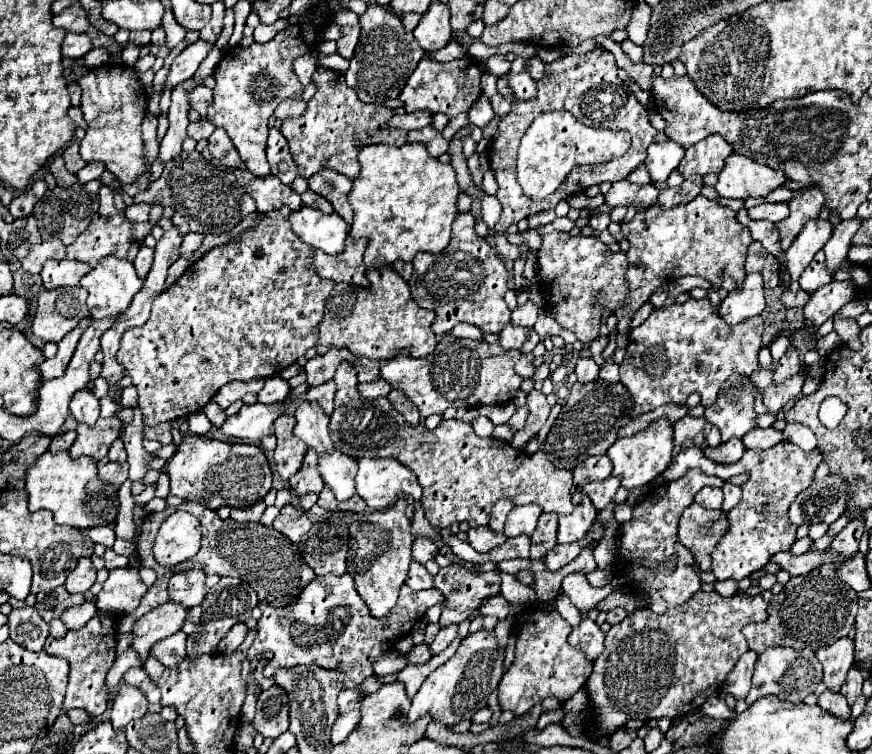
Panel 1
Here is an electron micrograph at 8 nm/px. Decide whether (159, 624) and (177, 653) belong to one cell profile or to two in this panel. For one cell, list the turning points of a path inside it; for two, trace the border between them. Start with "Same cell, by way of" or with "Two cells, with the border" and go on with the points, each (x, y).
Two cells, with the border (148, 659), (150, 649), (158, 641), (161, 641), (162, 639), (165, 639), (170, 635), (174, 635), (174, 633), (178, 633), (178, 631), (182, 630)

